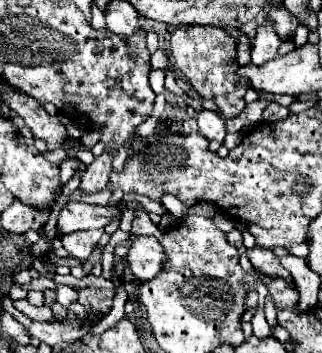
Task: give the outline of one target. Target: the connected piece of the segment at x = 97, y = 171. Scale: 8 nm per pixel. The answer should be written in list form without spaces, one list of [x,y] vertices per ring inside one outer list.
[[[104,151],[100,157],[96,157],[84,171],[84,177],[82,177],[82,183],[80,187],[86,191],[86,193],[96,193],[96,191],[102,191],[106,189],[108,185],[108,173],[112,169],[112,153],[110,151]]]

